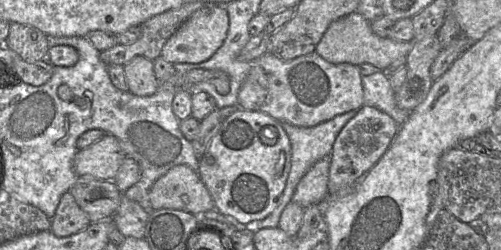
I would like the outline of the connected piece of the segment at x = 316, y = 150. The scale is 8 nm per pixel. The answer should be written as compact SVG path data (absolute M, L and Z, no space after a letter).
M352 110L337 115L334 118L326 122L322 122L313 127L299 127L299 126L292 125L288 122L280 122L290 139L291 148L292 148L291 168L286 182L286 186L281 195L280 202L278 206L275 208L275 210L270 215L268 215L265 219L248 223L247 230L250 230L253 233L255 233L259 229L274 228L278 226L281 214L285 209L285 207L287 206L287 204L292 200L292 196L295 192L295 189L299 181L303 178L303 176L311 169L311 167L316 162L318 162L320 159L326 156L330 156L333 144L338 134L340 133L342 128L346 125L346 123L356 115L356 113L357 111Z

